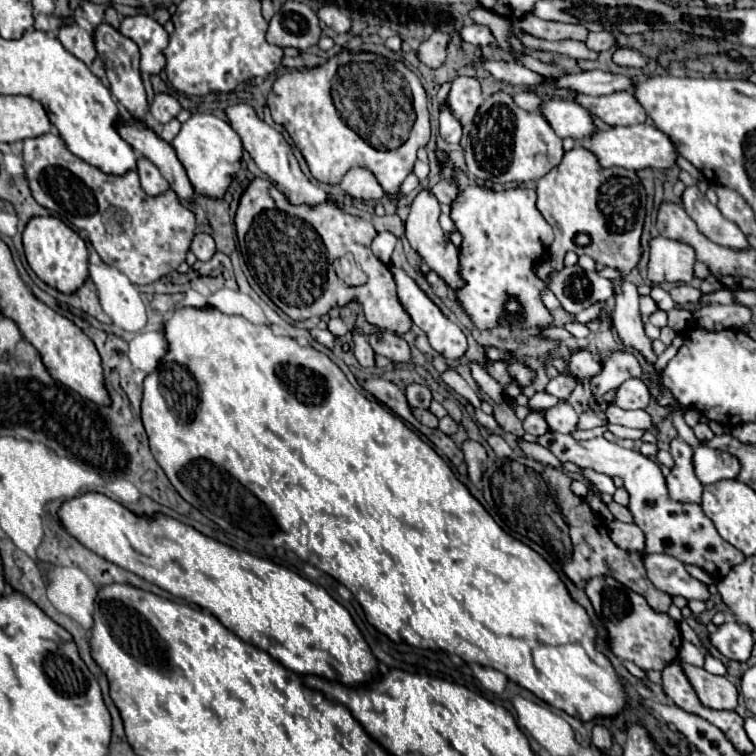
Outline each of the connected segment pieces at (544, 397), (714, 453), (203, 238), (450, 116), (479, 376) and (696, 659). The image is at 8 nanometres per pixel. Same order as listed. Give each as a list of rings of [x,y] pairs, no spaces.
[[[545,391],[535,393],[529,399],[529,407],[533,407],[533,409],[549,409],[549,407],[555,407],[557,403],[561,403],[561,401],[557,397],[553,397],[553,395],[547,395]]]
[[[701,445],[693,449],[693,469],[697,479],[703,485],[709,485],[721,479],[735,479],[739,473],[739,461],[731,453]]]
[[[197,233],[191,241],[191,251],[195,253],[195,257],[199,261],[209,261],[215,253],[215,241],[211,235],[207,233]]]
[[[445,101],[439,107],[439,123],[441,123],[441,137],[449,143],[459,143],[461,139],[461,121],[455,117],[455,113],[451,111],[449,103]]]
[[[471,361],[471,363],[469,363],[469,369],[471,369],[471,375],[473,375],[473,379],[477,381],[477,385],[491,397],[491,401],[495,401],[495,403],[503,403],[503,401],[505,401],[503,385],[497,383],[491,375],[487,375],[477,361]]]
[[[683,643],[681,645],[681,651],[679,651],[679,657],[689,663],[689,665],[695,665],[695,667],[703,667],[703,653],[693,645],[693,643]]]

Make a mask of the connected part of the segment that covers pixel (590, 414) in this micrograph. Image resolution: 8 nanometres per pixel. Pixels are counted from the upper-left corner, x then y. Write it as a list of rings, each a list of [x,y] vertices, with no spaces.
[[[589,409],[579,417],[579,429],[593,429],[593,427],[601,427],[601,425],[607,425],[605,413],[595,413]]]

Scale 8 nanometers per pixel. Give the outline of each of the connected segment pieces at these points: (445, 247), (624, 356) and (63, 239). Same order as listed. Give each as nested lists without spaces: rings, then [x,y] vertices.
[[[427,189],[419,191],[411,203],[411,211],[409,211],[409,217],[405,221],[405,237],[409,241],[409,245],[423,257],[423,261],[433,269],[437,271],[437,275],[449,283],[449,287],[453,289],[459,289],[461,287],[461,275],[459,275],[459,261],[457,261],[457,247],[447,241],[443,237],[443,229],[439,225],[439,201],[435,199],[435,195]]]
[[[613,351],[603,359],[603,369],[591,379],[593,395],[605,395],[631,377],[643,379],[643,367],[639,359],[629,351]]]
[[[31,217],[23,231],[23,249],[35,275],[61,293],[77,291],[89,275],[85,241],[57,217]]]

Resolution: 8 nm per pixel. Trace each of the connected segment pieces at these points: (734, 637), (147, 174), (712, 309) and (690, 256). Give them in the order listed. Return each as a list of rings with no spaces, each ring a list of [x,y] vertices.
[[[735,621],[719,625],[715,633],[709,633],[709,641],[713,647],[719,649],[721,655],[733,661],[747,661],[755,645],[751,631]]]
[[[139,157],[137,159],[137,175],[141,179],[141,187],[147,195],[161,195],[169,183],[165,181],[165,177],[159,173],[159,169],[145,157]]]
[[[733,303],[733,305],[705,305],[695,311],[695,323],[705,329],[741,329],[751,321],[751,309]]]
[[[667,237],[649,241],[647,277],[651,283],[689,283],[693,279],[695,253],[689,245]]]

